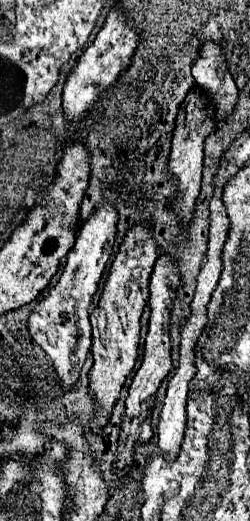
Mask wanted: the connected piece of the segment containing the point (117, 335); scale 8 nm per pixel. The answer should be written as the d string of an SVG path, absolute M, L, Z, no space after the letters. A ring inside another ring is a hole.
M136 223L128 231L110 267L110 275L104 283L98 307L89 315L92 326L94 365L88 373L88 379L90 379L90 395L94 399L94 409L96 409L94 419L90 421L92 435L102 433L102 429L108 425L112 409L122 395L126 377L134 369L134 363L138 357L138 341L140 341L140 315L150 297L148 283L150 283L150 275L156 259L158 259L156 243L150 235L150 229L142 223Z

